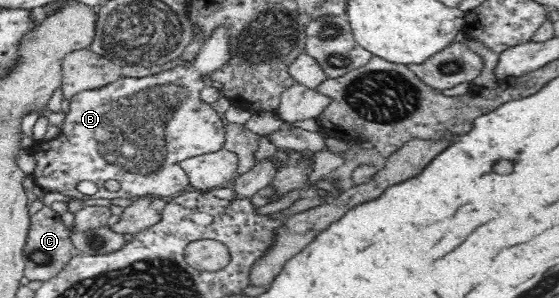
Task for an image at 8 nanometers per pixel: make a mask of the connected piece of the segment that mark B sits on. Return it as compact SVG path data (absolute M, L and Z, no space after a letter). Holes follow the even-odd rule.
M221 25L221 27L215 27L215 29L213 29L213 35L205 41L204 45L198 51L196 58L188 62L186 66L175 66L170 70L151 74L142 78L121 76L117 81L108 83L109 85L105 85L105 87L101 87L101 89L81 91L78 95L73 96L70 99L69 112L66 114L63 124L60 127L61 131L59 135L52 140L35 141L28 149L37 162L32 173L34 183L44 191L53 191L53 193L57 191L57 193L63 193L63 195L69 195L69 197L80 200L89 198L77 190L77 185L79 185L81 181L93 181L93 183L97 185L98 191L91 196L93 199L117 199L117 197L123 197L123 199L138 199L145 196L171 196L175 195L175 193L179 193L179 191L185 191L185 187L189 187L190 180L188 179L186 172L180 167L180 163L183 162L184 159L195 157L196 155L213 153L224 147L225 121L222 116L211 108L210 104L207 104L200 99L200 92L201 89L205 87L201 81L201 77L207 76L211 72L222 68L229 61L229 58L230 39L228 36L228 29L226 29L224 25ZM109 179L119 181L120 189L118 191L109 191L105 188L104 183L105 181L109 181Z

